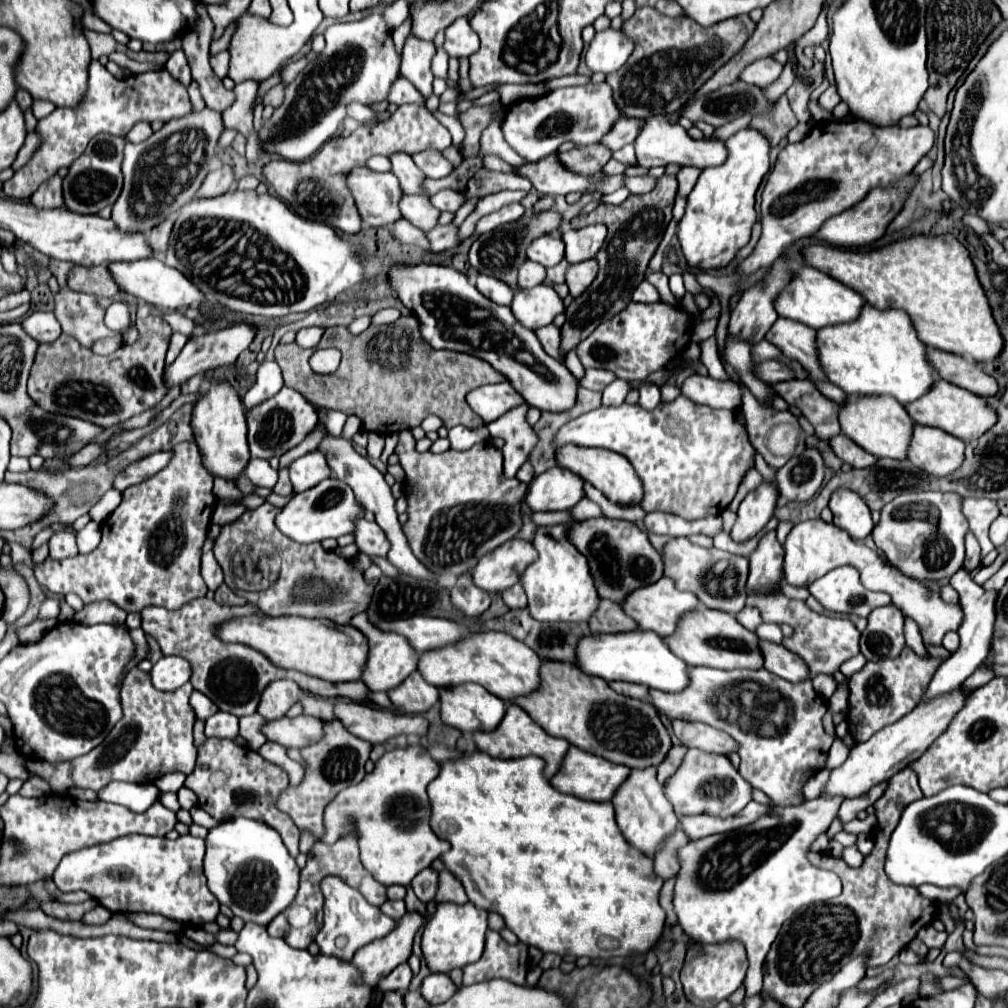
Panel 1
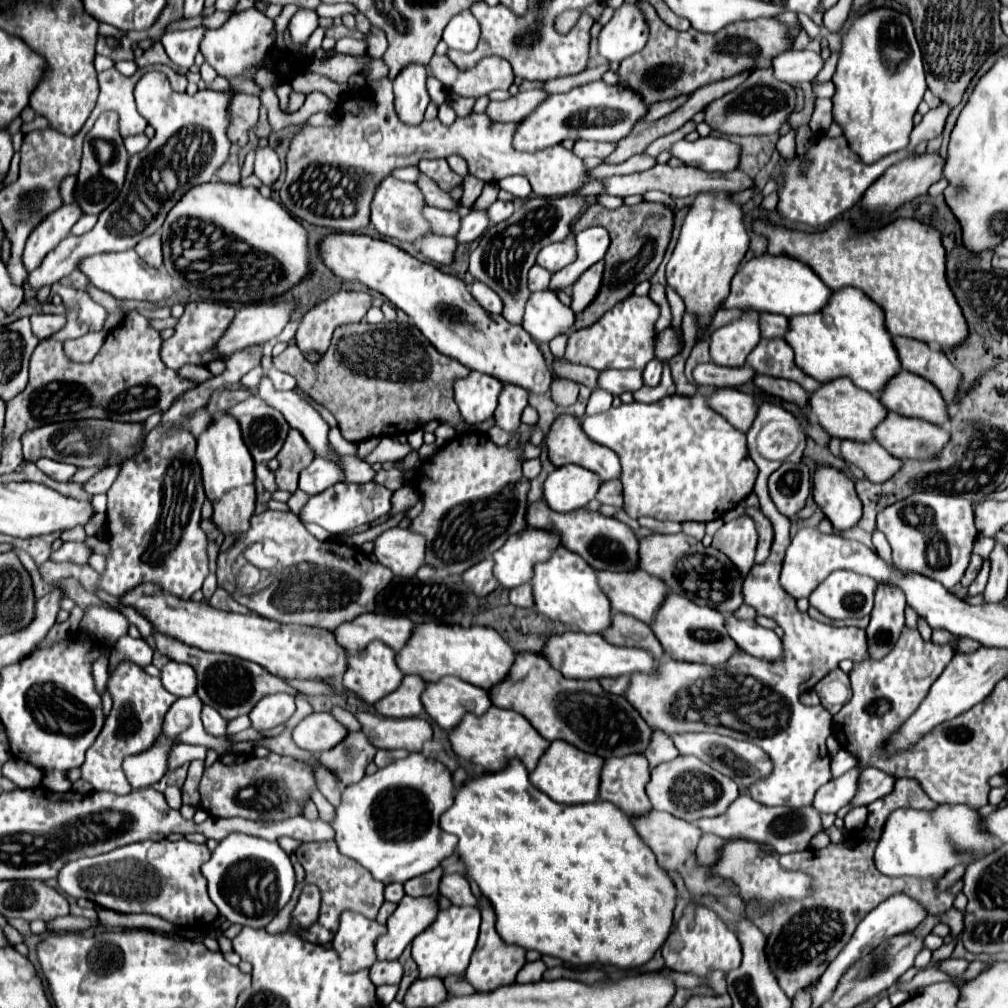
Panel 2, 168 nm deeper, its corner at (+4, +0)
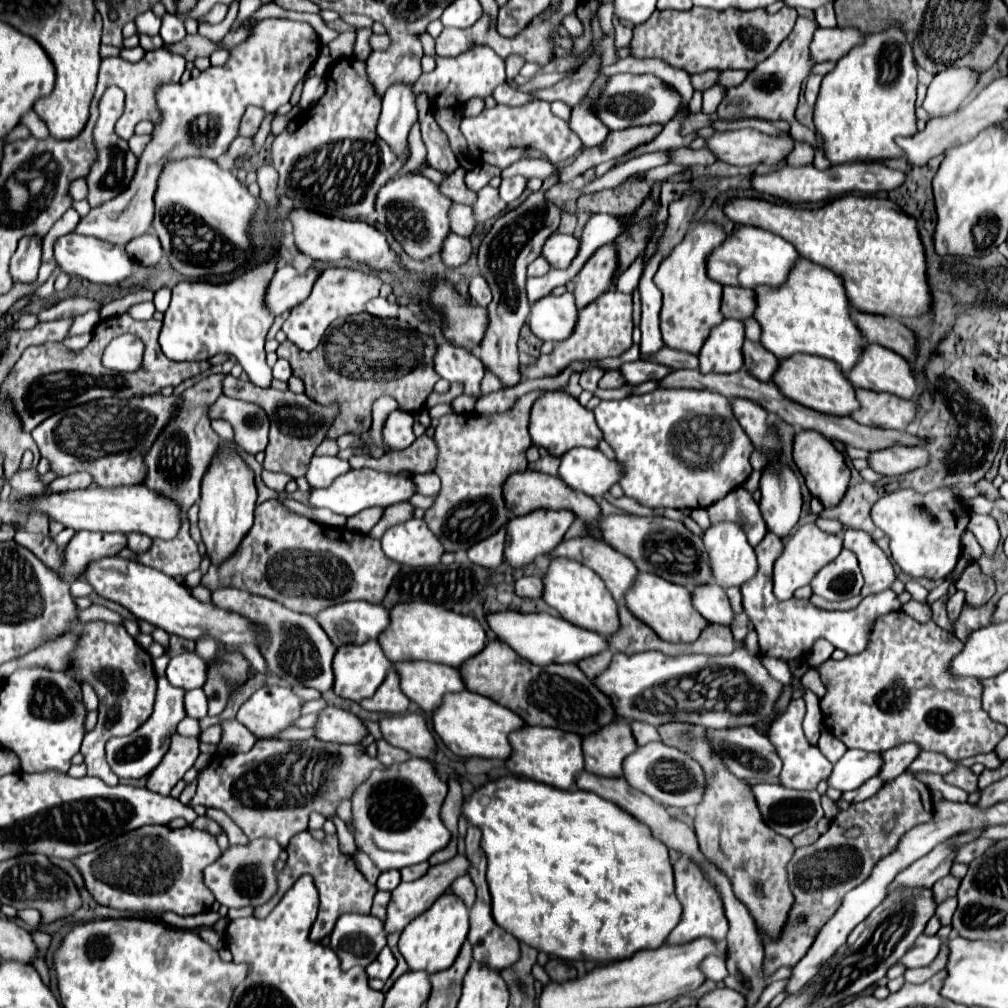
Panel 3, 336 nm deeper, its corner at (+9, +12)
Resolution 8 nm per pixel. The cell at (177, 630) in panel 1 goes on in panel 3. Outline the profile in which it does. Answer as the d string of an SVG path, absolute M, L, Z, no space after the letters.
M219 650L217 660L219 662L209 668L209 676L203 686L209 700L209 712L207 712L209 716L217 716L223 712L223 708L227 706L231 688L235 684L247 682L247 670L251 666L237 650L233 652Z

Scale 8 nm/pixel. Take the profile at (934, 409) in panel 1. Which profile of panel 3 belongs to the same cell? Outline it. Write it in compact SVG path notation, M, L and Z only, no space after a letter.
M867 344L863 356L859 356L859 364L847 374L847 380L855 388L889 392L907 400L915 394L915 378L907 360L879 344Z

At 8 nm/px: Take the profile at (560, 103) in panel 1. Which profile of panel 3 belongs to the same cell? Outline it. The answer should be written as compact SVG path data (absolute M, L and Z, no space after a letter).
M615 74L605 84L603 94L595 102L595 112L607 124L609 130L623 130L631 126L647 126L647 124L661 124L665 126L669 120L683 112L681 108L681 94L675 88L667 88L661 78L653 74Z

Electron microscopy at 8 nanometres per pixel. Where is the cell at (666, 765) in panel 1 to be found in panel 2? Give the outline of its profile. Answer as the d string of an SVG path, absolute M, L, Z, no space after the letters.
M656 730L652 734L652 744L648 746L648 750L644 752L644 756L648 758L650 762L650 768L656 768L658 764L662 762L668 762L668 760L674 760L680 752L674 748L674 742L670 740L670 736L666 732L660 732Z

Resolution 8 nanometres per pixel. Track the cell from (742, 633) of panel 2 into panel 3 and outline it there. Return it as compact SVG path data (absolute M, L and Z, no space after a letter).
M715 582L701 584L701 588L691 590L691 602L695 604L697 612L707 620L715 624L729 626L733 620L733 610L729 606L729 598L723 588L719 588Z

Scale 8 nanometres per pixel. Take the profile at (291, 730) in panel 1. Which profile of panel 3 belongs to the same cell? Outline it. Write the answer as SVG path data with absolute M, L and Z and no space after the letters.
M327 706L319 714L315 730L317 730L315 736L319 740L337 744L361 744L363 736L369 736L369 730L355 714L335 706Z

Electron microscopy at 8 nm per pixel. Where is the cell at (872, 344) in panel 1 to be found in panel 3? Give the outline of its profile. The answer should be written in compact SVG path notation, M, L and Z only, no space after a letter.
M799 258L791 276L779 284L779 288L755 288L755 320L761 326L759 342L771 354L789 358L793 354L813 354L833 360L843 374L847 374L859 360L863 346L867 344L859 328L849 316L849 300L839 276L827 268Z

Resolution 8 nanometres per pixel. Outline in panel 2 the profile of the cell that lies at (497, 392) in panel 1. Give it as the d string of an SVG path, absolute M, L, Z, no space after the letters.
M472 372L472 376L456 380L454 400L464 420L468 424L480 424L492 418L502 388L500 380L482 372Z

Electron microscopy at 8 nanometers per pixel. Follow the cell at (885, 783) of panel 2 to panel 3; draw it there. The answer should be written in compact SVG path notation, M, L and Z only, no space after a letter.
M899 744L899 748L891 748L887 752L883 752L883 768L879 778L883 780L893 780L899 774L903 774L909 764L919 756L921 748L917 744Z

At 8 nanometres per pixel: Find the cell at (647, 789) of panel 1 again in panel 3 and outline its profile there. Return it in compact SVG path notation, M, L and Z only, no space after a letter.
M619 718L615 724L607 724L603 732L583 736L585 770L599 776L621 776L621 764L635 748L637 744L631 736L629 722Z

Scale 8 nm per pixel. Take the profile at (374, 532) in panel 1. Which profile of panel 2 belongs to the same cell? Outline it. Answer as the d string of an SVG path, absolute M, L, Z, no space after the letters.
M390 528L374 540L374 556L396 576L414 576L424 564L424 536L404 528Z

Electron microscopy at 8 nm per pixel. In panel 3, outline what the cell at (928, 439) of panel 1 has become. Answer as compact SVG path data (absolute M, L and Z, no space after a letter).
M857 388L857 400L861 406L851 414L851 418L867 426L907 430L917 414L917 406L913 400L903 400L895 394L867 392L863 388Z

